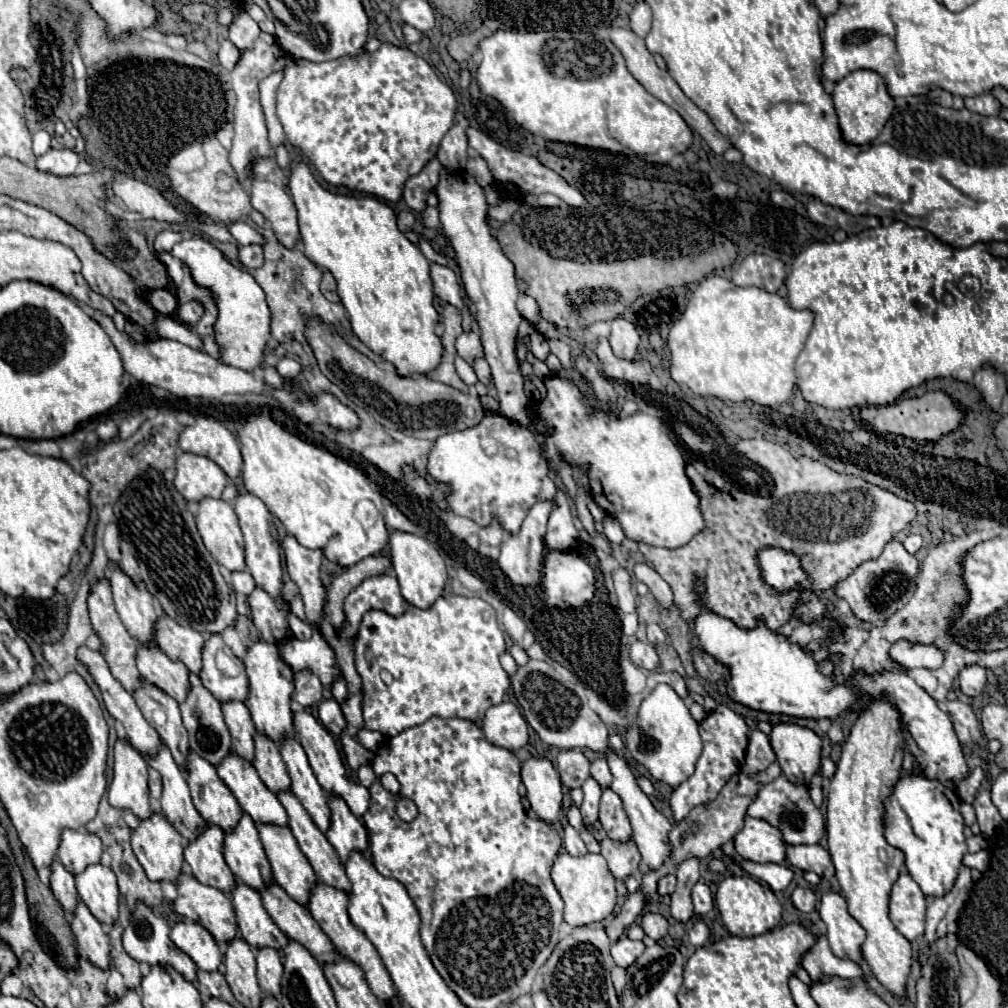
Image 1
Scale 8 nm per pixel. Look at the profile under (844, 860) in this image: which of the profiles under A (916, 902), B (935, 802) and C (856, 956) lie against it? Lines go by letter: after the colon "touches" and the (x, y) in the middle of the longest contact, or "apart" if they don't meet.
A: touches (889, 914)
B: touches (884, 827)
C: touches (857, 921)

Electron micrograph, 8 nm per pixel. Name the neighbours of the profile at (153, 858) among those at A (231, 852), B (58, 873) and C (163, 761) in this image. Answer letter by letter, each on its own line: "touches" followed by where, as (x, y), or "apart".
A: apart
B: apart
C: touches (174, 827)

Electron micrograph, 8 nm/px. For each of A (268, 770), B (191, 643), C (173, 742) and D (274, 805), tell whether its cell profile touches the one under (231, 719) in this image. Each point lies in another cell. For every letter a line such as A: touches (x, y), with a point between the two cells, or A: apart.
A: touches (253, 745)
B: apart
C: apart
D: touches (240, 755)

